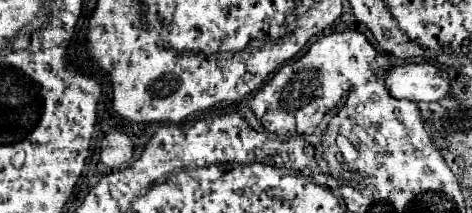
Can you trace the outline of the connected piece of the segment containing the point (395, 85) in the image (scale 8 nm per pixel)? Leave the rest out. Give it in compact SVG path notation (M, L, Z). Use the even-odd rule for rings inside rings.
M402 64L390 70L386 86L394 98L412 102L438 102L450 92L450 74L432 64Z

